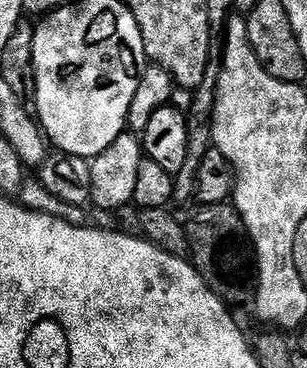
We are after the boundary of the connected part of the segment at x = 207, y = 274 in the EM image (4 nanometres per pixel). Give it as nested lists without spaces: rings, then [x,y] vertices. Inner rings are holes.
[[[231,203],[200,204],[186,216],[190,263],[208,284],[208,289],[229,306],[244,304],[256,295],[254,249],[240,213]]]

